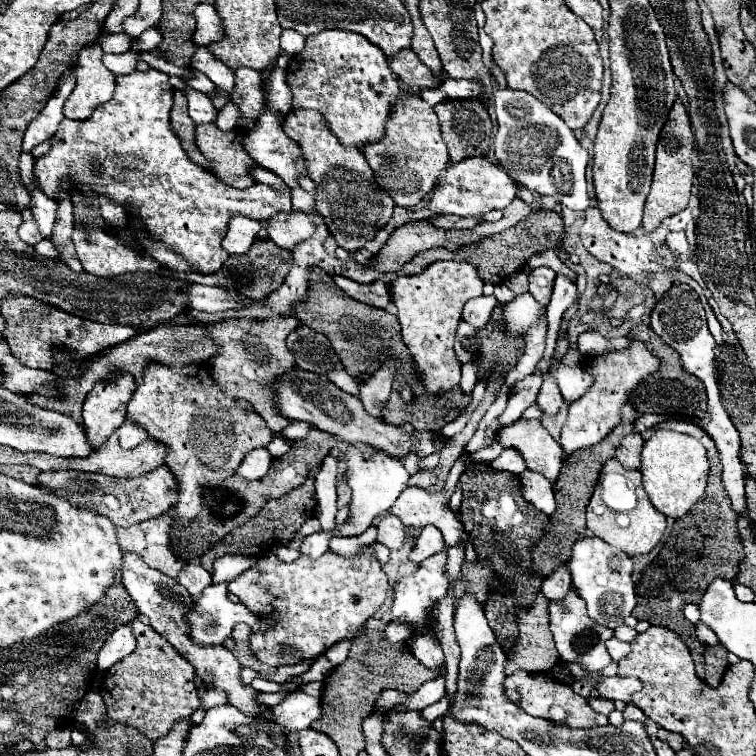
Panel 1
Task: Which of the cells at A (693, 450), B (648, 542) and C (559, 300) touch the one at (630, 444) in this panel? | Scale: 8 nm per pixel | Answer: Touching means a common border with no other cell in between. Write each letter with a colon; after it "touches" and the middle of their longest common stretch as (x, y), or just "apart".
A: touches (641, 454)
B: touches (624, 466)
C: apart

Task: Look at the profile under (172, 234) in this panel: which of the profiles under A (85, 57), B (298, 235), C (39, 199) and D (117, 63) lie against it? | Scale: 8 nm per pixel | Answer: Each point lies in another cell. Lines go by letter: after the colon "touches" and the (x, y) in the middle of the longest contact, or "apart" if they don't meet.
A: touches (96, 106)
B: touches (279, 213)
C: touches (43, 189)
D: touches (125, 73)

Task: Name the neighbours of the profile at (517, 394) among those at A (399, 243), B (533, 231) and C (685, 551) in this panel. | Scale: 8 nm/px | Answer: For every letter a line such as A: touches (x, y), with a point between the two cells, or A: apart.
A: apart
B: apart
C: apart

